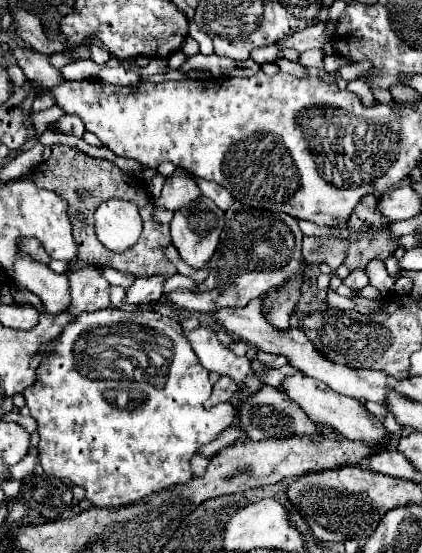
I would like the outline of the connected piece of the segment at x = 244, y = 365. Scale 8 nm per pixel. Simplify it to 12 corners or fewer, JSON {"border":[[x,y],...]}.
{"border":[[211,328],[185,332],[209,372],[235,382],[251,372],[247,356],[235,356]]}

